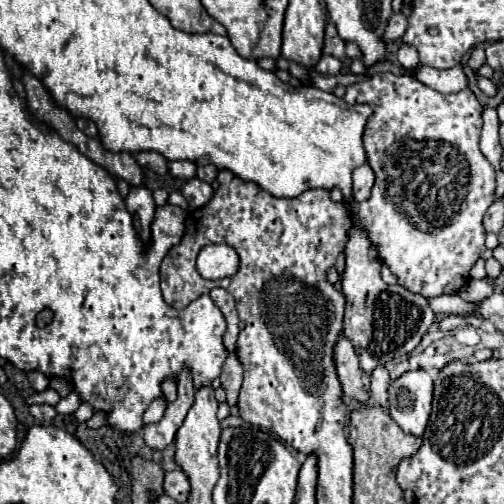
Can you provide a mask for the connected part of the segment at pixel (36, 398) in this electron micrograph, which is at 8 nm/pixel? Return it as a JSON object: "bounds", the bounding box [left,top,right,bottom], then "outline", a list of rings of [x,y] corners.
{"bounds":[26,388,60,406],"outline":[[[48,388],[41,393],[35,393],[28,397],[26,404],[29,406],[32,404],[50,404],[51,406],[55,406],[60,399],[59,394],[54,389]]]}

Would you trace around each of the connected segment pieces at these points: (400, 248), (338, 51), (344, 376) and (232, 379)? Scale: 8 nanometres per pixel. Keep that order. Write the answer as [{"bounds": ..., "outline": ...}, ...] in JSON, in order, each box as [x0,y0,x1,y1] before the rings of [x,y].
[{"bounds":[344,72,496,298],"outline":[[[392,72],[374,74],[370,80],[348,86],[344,100],[352,104],[368,104],[374,110],[368,118],[368,128],[364,130],[364,150],[376,174],[376,182],[370,198],[358,202],[356,210],[370,240],[378,246],[382,262],[398,276],[404,288],[422,294],[424,298],[458,294],[468,284],[470,268],[486,250],[482,218],[494,202],[496,188],[496,172],[478,148],[482,104],[468,88],[456,94],[440,94],[418,82],[412,74],[394,76]]]},{"bounds":[324,22,346,60],"outline":[[[332,22],[326,24],[326,38],[324,38],[324,54],[332,54],[336,56],[338,60],[344,60],[346,58],[346,52],[344,52],[344,42],[340,40],[338,32],[336,32],[336,26]]]},{"bounds":[334,334,368,402],"outline":[[[340,334],[340,340],[336,342],[334,360],[336,360],[336,374],[338,374],[338,380],[342,384],[344,398],[366,402],[368,392],[364,390],[362,370],[358,366],[358,354],[356,354],[352,342],[344,334]]]},{"bounds":[220,354,242,404],"outline":[[[228,354],[224,366],[222,366],[222,374],[220,374],[220,382],[226,390],[226,402],[228,404],[236,404],[238,402],[238,394],[240,394],[240,386],[242,386],[242,364],[236,358],[236,354]]]}]

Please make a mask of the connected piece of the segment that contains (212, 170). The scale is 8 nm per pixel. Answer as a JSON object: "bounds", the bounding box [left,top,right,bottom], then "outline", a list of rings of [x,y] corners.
{"bounds":[196,164,218,184],"outline":[[[208,164],[208,166],[198,166],[198,174],[196,174],[196,176],[198,176],[200,180],[212,184],[212,182],[216,180],[216,176],[218,176],[218,168],[212,166],[212,164]]]}

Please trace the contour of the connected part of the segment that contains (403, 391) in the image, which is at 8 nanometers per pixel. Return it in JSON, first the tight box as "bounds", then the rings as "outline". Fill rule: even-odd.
{"bounds":[388,370,432,436],"outline":[[[426,370],[404,372],[388,388],[388,410],[392,420],[408,434],[422,436],[430,406],[432,406],[432,378]]]}

